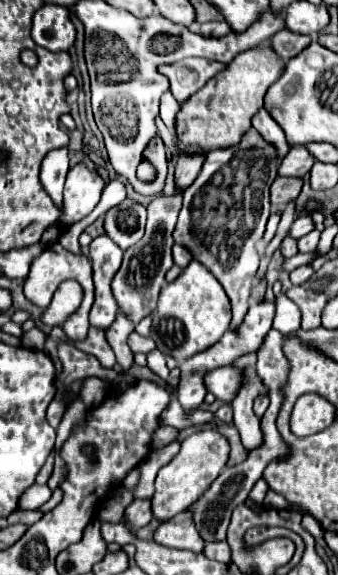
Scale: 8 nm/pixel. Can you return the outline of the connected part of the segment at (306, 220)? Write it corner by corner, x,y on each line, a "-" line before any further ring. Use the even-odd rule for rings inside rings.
303,215
303,217
297,217
297,221
293,223
289,235
295,237
295,239
301,239
303,235
311,233
315,229
315,223
313,223
313,217
311,215

